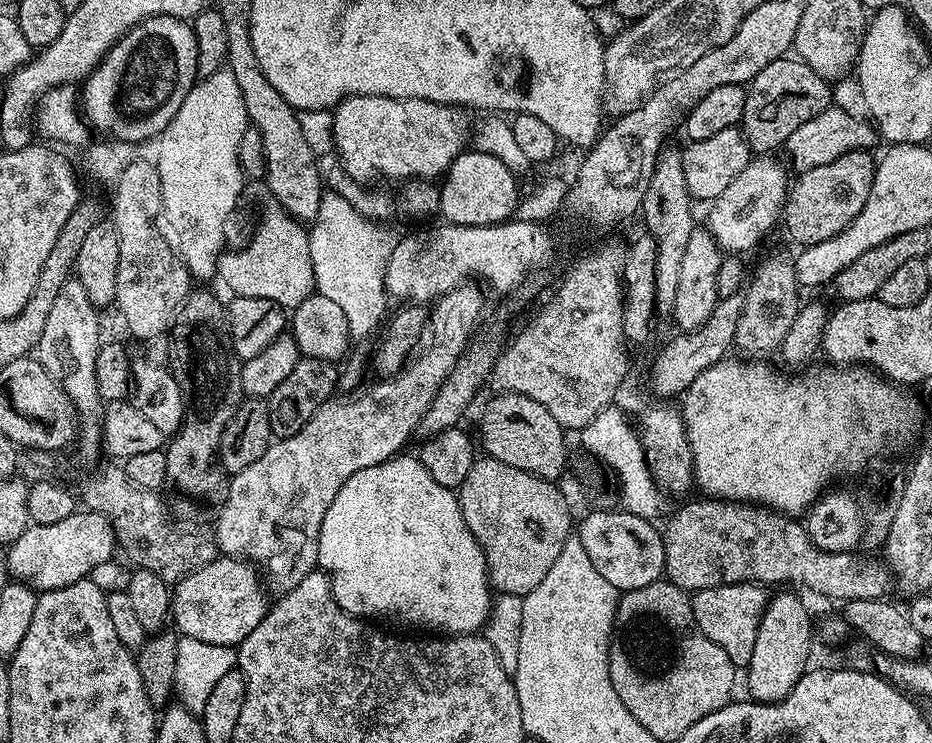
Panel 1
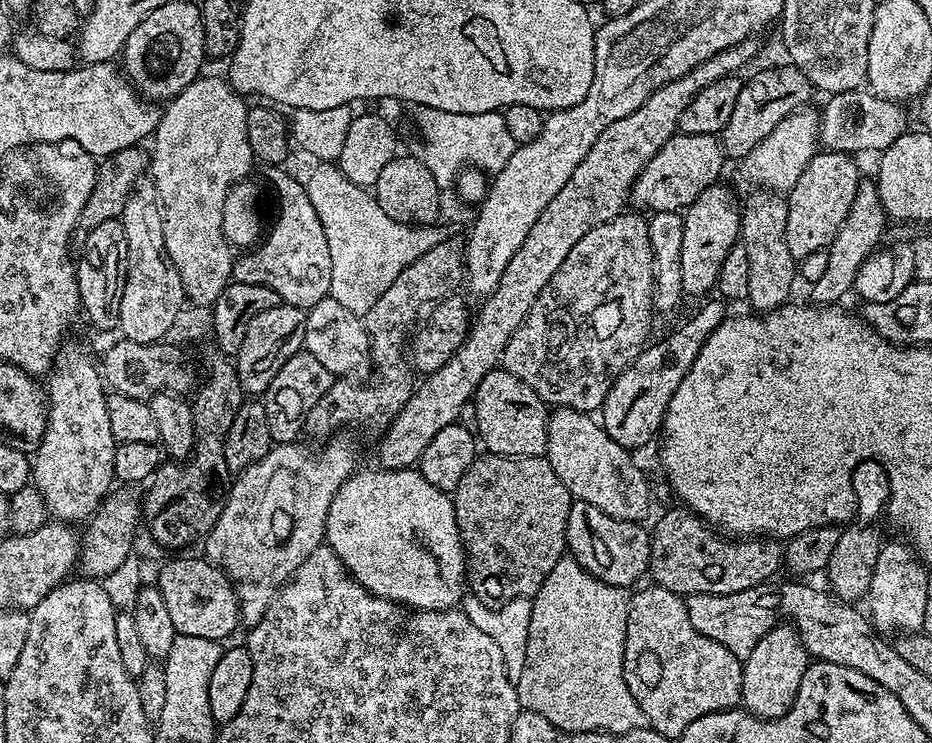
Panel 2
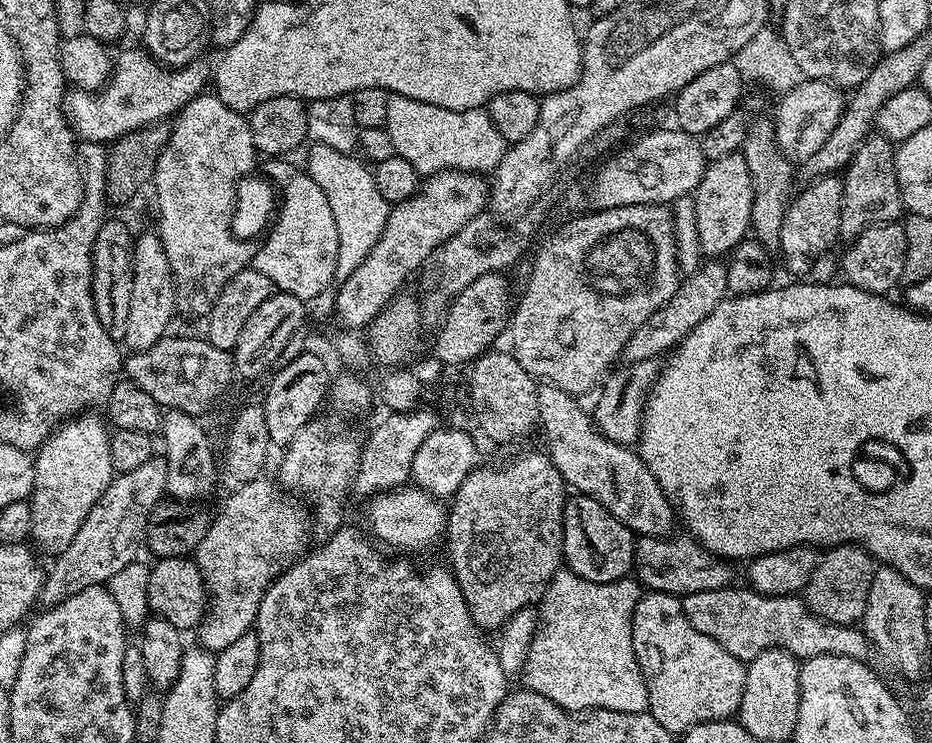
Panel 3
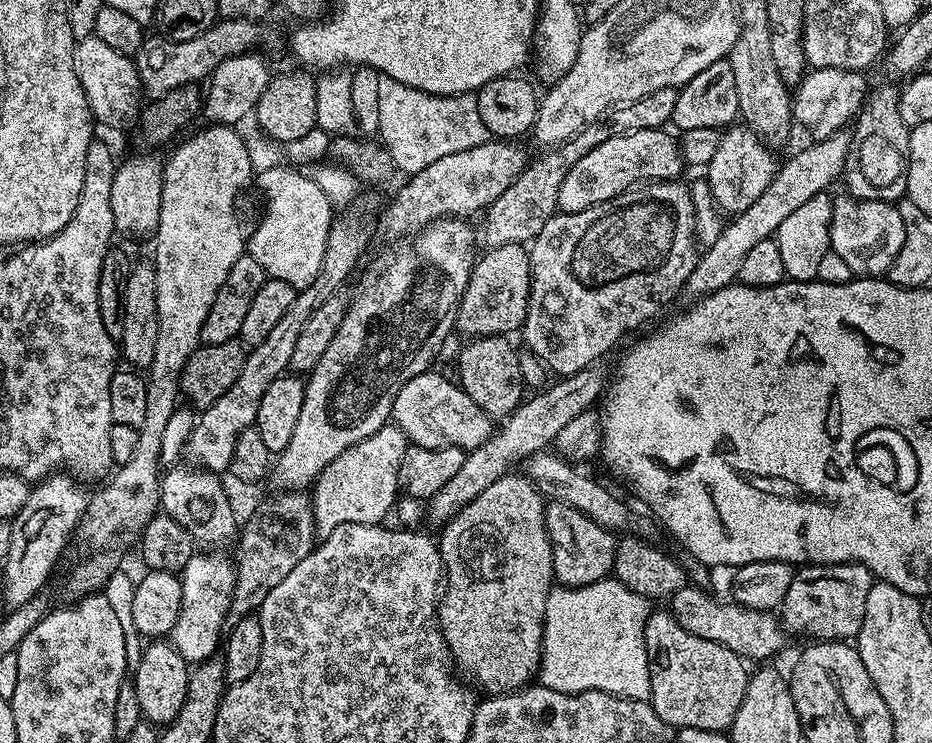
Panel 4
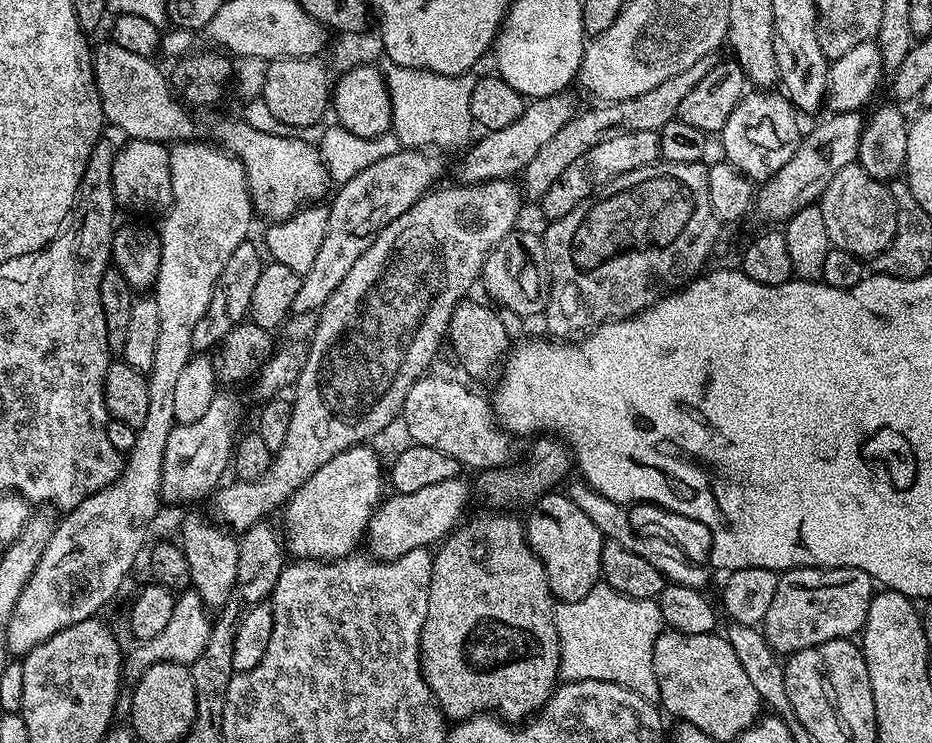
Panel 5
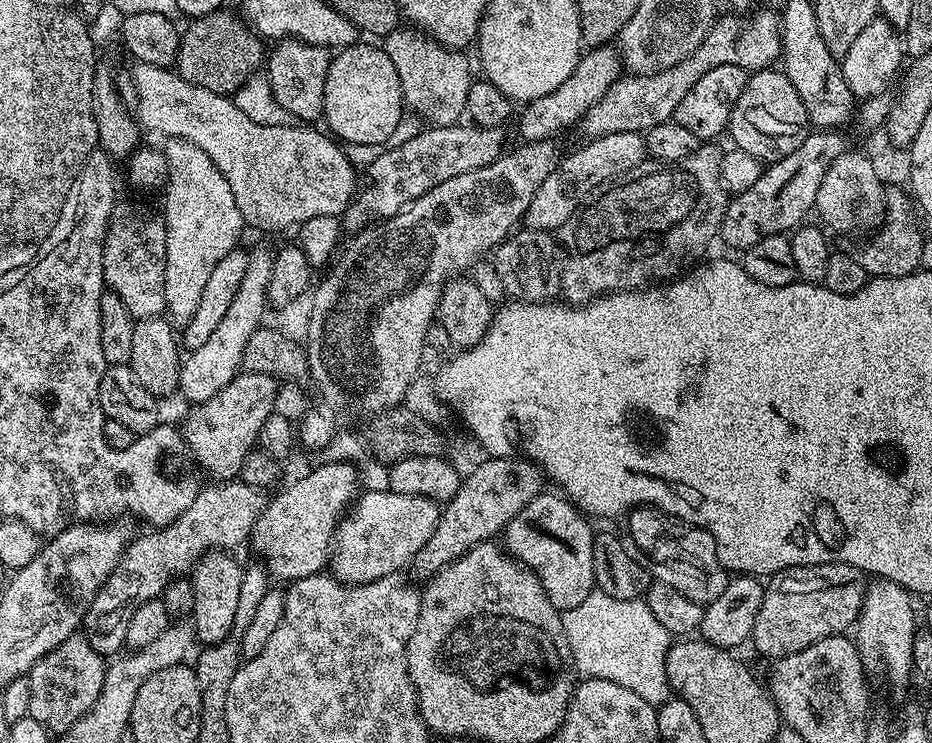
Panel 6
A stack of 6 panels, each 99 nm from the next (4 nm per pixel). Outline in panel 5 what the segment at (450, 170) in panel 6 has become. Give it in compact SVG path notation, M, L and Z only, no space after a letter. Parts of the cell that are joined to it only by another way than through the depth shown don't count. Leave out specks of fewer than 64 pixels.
M401 150L389 157L382 158L381 161L374 163L372 166L366 167L361 173L355 174L349 181L341 183L331 197L332 204L328 208L328 230L326 238L322 240L322 246L318 252L318 258L314 258L314 266L310 266L310 270L303 273L300 286L298 288L298 298L294 298L294 306L292 312L312 312L323 308L324 303L330 298L330 294L334 294L334 290L338 290L338 286L342 286L342 278L346 278L346 274L350 274L350 266L354 266L354 262L358 262L358 258L366 253L367 248L374 242L376 235L382 231L390 223L394 222L402 214L406 214L408 210L416 202L427 195L430 189L435 185L435 180L444 172L444 160L440 156L441 153L436 150Z

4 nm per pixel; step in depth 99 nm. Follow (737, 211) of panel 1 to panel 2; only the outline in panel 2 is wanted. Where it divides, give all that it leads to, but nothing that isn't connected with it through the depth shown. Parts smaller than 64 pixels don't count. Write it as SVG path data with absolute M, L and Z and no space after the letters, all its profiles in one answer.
M812 106L802 107L778 122L778 126L774 126L774 130L770 130L770 134L766 134L766 138L762 138L762 142L758 142L758 146L754 146L754 150L744 156L744 176L750 183L760 184L756 186L761 189L787 194L794 182L802 178L802 170L810 166L810 158L816 156L819 144L820 112L812 109Z

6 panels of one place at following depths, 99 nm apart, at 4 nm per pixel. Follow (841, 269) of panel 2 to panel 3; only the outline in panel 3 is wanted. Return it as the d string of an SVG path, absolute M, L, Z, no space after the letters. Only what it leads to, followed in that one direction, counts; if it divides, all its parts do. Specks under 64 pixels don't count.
M879 134L865 137L851 162L845 168L842 179L842 210L839 216L839 232L843 241L850 242L862 230L874 224L895 223L904 212L901 188L897 184L895 145Z

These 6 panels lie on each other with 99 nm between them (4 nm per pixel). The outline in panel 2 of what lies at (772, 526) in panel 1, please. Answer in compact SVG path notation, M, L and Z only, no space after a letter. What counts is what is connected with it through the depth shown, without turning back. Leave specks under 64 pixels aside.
M675 506L651 529L652 545L648 572L659 587L682 597L694 594L738 594L738 590L750 590L759 584L767 584L776 571L782 568L782 548L775 539L725 538L717 529L707 525L695 512L683 506Z

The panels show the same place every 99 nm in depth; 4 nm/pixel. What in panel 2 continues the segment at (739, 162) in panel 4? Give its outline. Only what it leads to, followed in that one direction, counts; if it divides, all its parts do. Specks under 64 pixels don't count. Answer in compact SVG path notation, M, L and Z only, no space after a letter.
M723 183L711 184L690 207L683 209L684 230L682 234L682 286L684 296L704 296L715 289L718 282L718 274L722 270L722 262L726 262L726 254L736 245L740 239L740 218L742 215L741 205L736 205L736 196L728 188L723 188Z

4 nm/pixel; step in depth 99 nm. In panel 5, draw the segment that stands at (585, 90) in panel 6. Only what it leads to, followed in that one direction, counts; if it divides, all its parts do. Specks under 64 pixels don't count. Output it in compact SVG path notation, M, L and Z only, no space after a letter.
M563 91L555 92L549 96L535 97L531 102L525 103L518 122L510 122L510 126L506 126L506 130L484 132L481 135L481 140L465 154L464 161L460 164L461 177L459 179L466 184L481 184L487 180L502 180L523 173L525 166L530 162L530 158L534 158L534 154L538 154L538 150L542 146L546 146L546 142L550 142L550 138L554 138L554 134L558 134L558 130L562 130L562 126L566 126L566 122L570 122L576 115L578 105L568 95L567 91Z

